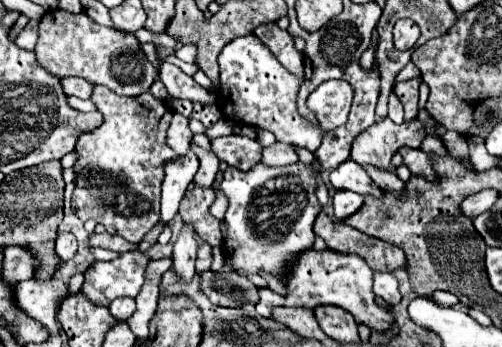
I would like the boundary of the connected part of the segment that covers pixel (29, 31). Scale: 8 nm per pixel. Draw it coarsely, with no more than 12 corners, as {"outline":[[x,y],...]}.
{"outline":[[40,19],[28,21],[18,35],[16,43],[22,49],[36,49],[36,23]]}

